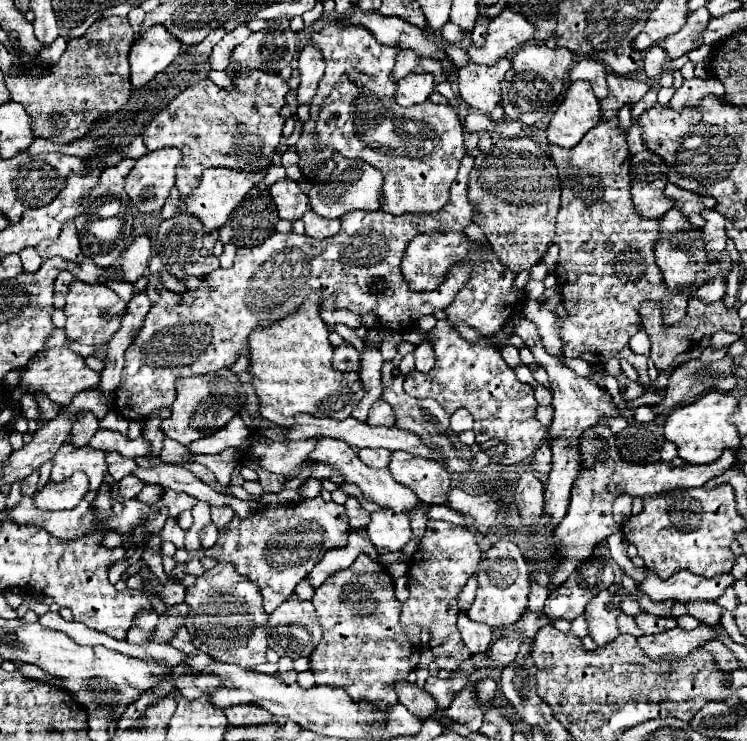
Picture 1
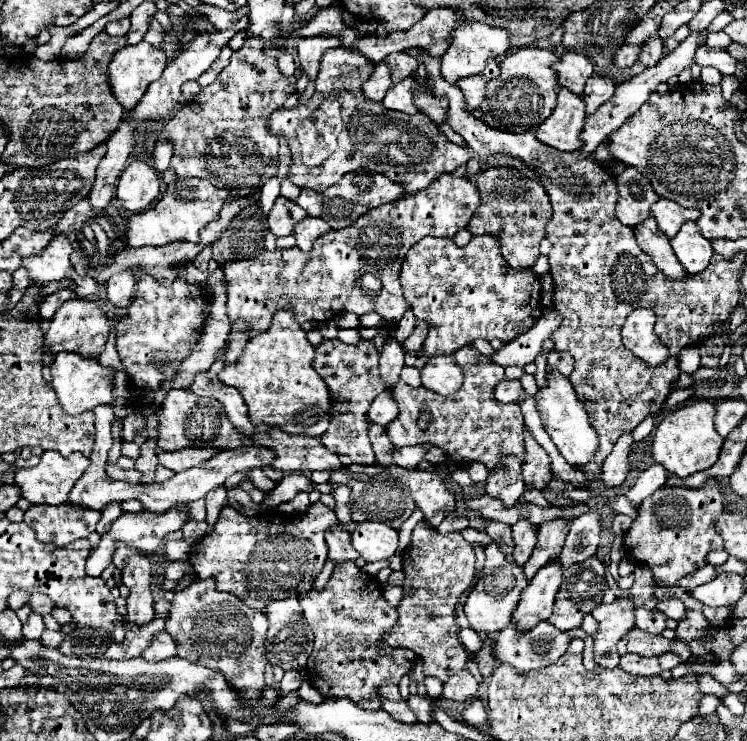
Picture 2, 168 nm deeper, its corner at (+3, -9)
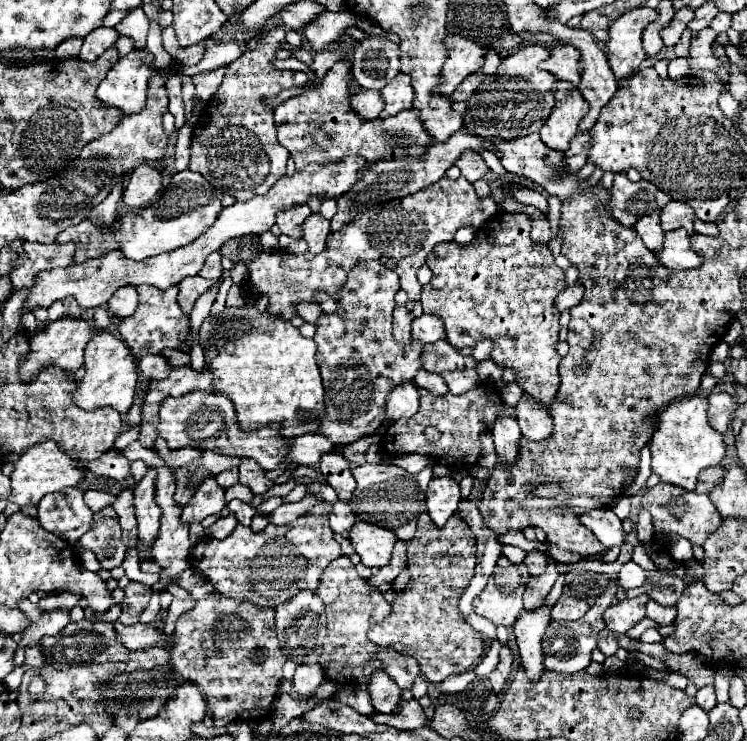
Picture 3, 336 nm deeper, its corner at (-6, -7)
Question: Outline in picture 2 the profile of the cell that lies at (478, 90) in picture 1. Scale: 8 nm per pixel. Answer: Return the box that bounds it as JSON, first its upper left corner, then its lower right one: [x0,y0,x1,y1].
[456,59,500,110]

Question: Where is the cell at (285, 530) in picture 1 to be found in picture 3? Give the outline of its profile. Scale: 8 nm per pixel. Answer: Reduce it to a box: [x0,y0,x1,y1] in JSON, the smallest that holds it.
[191,514,341,608]

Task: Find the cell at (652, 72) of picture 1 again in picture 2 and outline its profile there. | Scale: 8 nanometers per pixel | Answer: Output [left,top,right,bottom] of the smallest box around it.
[640,36,664,68]

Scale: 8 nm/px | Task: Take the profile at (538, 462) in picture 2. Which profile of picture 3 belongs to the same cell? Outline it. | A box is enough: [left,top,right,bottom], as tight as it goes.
[515,394,553,442]

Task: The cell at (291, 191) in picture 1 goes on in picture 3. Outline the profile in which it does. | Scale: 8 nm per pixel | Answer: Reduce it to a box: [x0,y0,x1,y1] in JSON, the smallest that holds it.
[277,206,311,238]

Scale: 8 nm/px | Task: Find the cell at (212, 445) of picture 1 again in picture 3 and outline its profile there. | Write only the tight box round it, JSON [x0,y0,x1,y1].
[155,438,201,470]

